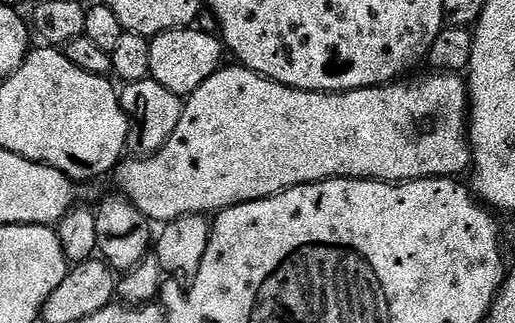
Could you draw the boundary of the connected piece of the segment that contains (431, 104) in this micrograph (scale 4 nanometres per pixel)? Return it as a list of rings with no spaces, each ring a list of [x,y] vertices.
[[[226,66],[203,83],[194,94],[184,99],[179,124],[167,140],[167,144],[157,154],[137,156],[128,162],[122,161],[115,171],[116,189],[129,198],[143,212],[143,216],[153,224],[164,224],[179,216],[188,214],[212,215],[238,206],[244,202],[254,202],[282,194],[303,184],[322,182],[332,178],[371,178],[379,182],[414,182],[420,178],[451,178],[461,176],[471,166],[471,147],[469,144],[469,87],[461,74],[429,72],[426,78],[413,78],[410,82],[397,80],[383,86],[369,86],[365,90],[346,90],[344,92],[318,92],[316,90],[296,90],[273,82],[262,74],[247,70],[244,66]]]

